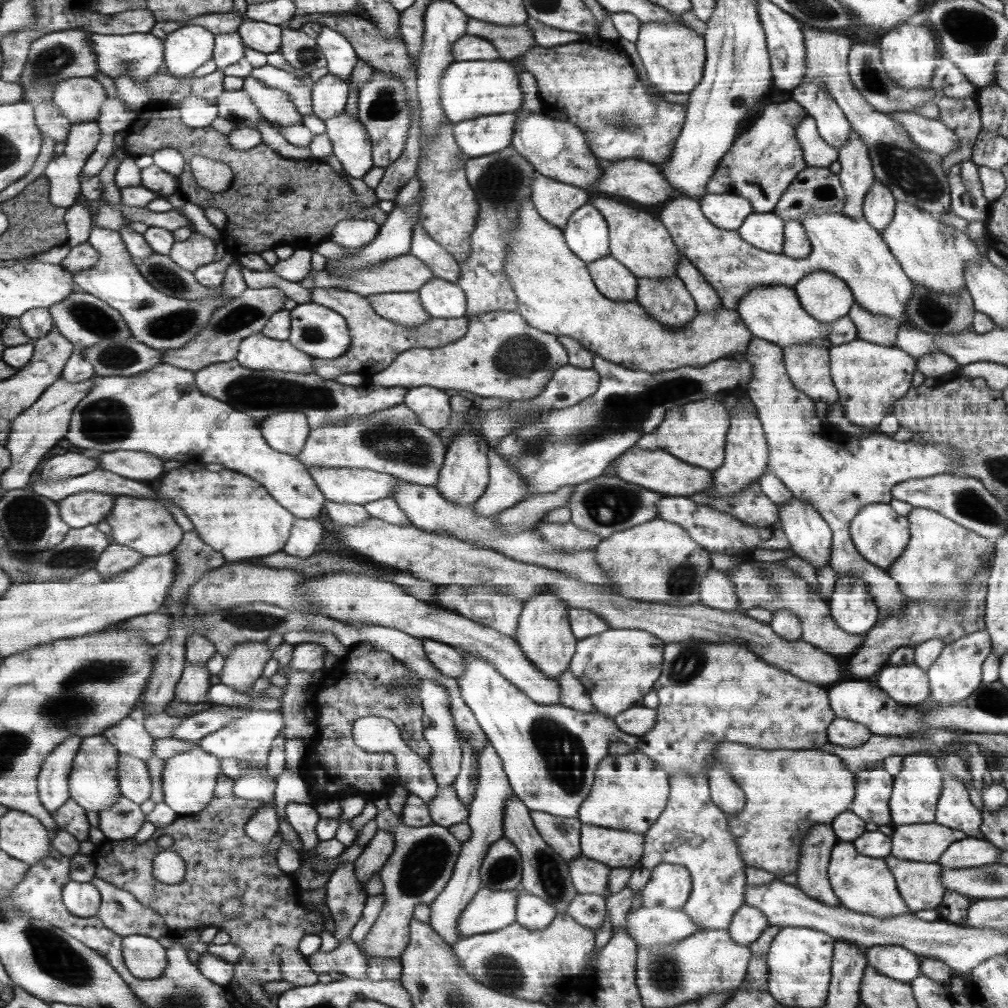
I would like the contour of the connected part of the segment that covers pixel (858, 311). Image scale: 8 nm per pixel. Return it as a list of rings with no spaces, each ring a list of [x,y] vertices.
[[[856,303],[850,308],[848,316],[857,326],[858,339],[885,345],[886,348],[896,347],[900,328],[895,318],[874,314]]]

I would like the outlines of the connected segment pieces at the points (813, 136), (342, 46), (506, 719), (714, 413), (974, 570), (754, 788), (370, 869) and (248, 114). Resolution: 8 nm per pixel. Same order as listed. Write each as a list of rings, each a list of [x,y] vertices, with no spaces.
[[[807,115],[797,126],[796,135],[810,167],[829,167],[840,156],[839,150],[817,131],[814,117]]]
[[[322,27],[316,39],[328,61],[329,74],[348,82],[348,76],[359,59],[348,39],[328,27]]]
[[[460,647],[456,649],[465,660],[465,671],[456,678],[462,698],[479,722],[488,742],[504,762],[514,795],[531,811],[541,811],[558,817],[578,817],[582,802],[590,795],[598,764],[602,762],[602,758],[609,755],[610,746],[620,740],[634,750],[634,747],[638,747],[639,735],[622,732],[612,717],[598,711],[582,712],[559,703],[538,704],[517,685],[506,680],[506,677],[497,671],[496,665]]]
[[[710,397],[686,404],[686,410],[690,410],[690,412],[670,410],[657,430],[642,435],[637,440],[635,447],[662,449],[673,453],[675,457],[688,464],[711,471],[720,468],[725,462],[725,444],[732,414],[728,414],[728,410],[724,410],[718,400],[710,400]]]
[[[914,507],[907,519],[910,531],[908,544],[887,572],[910,598],[923,603],[949,601],[951,598],[958,601],[969,595],[969,580],[973,580],[974,575],[980,575],[982,571],[989,574],[996,558],[994,542],[990,542],[990,538],[982,538],[972,529],[930,509]]]
[[[722,743],[718,744],[714,760],[728,769],[746,797],[744,809],[738,815],[728,816],[730,832],[737,840],[745,863],[773,872],[777,878],[798,870],[802,842],[810,829],[818,824],[831,825],[842,812],[849,811],[856,798],[856,774],[846,768],[840,757],[824,750],[765,750],[741,743]]]
[[[377,830],[372,840],[364,846],[361,855],[353,862],[355,864],[355,876],[364,892],[366,880],[379,874],[379,870],[385,860],[392,854],[395,838],[392,832]]]
[[[242,89],[226,91],[218,99],[220,117],[236,122],[242,128],[255,128],[265,118],[252,104],[250,95]]]

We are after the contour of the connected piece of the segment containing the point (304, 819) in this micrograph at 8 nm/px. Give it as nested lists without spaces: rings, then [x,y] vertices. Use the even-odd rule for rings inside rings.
[[[290,802],[286,806],[285,812],[286,819],[298,834],[303,848],[305,850],[316,848],[316,845],[320,844],[321,840],[317,837],[314,829],[316,829],[316,824],[318,824],[320,819],[313,805]]]

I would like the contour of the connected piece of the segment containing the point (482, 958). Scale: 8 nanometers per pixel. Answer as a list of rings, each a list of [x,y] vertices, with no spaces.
[[[564,913],[557,914],[545,929],[532,930],[514,922],[500,931],[460,938],[452,947],[461,965],[479,983],[505,995],[541,1001],[541,996],[556,993],[571,976],[583,972],[596,946],[595,935]]]

